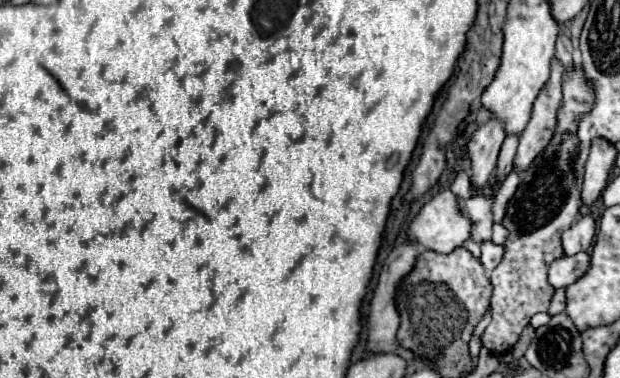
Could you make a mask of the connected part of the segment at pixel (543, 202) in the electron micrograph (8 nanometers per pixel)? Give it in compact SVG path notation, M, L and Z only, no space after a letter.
M575 64L571 70L565 70L563 76L563 100L557 112L555 134L535 162L519 174L521 184L507 204L507 212L501 222L509 236L503 244L505 256L501 264L491 272L493 320L483 332L483 346L493 356L509 352L519 340L523 328L531 322L531 316L549 310L555 288L547 282L547 270L555 258L563 256L561 232L575 222L583 204L575 170L571 170L571 158L575 158L577 120L595 106L595 86L585 76L583 68Z

